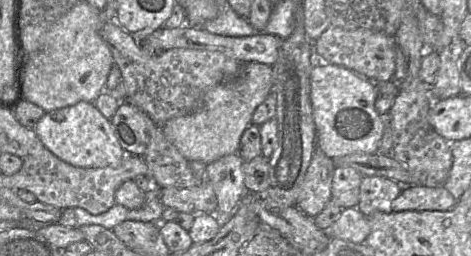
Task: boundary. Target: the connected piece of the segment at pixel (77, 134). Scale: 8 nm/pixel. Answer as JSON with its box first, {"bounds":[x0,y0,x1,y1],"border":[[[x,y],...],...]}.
{"bounds":[34,101,127,168],"border":[[[81,101],[45,112],[36,123],[34,132],[53,155],[75,167],[116,168],[127,153],[117,140],[110,119],[105,118],[92,102]]]}

